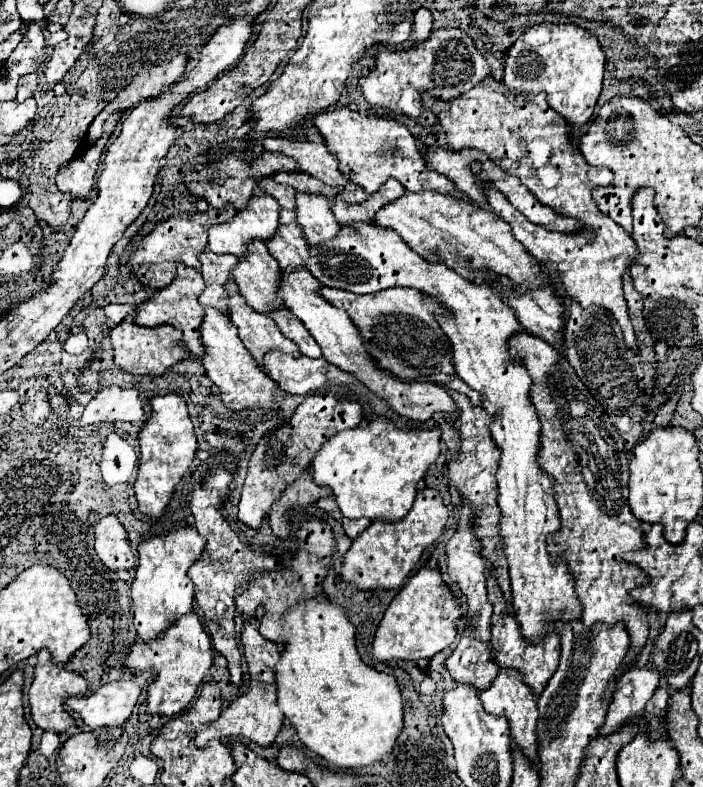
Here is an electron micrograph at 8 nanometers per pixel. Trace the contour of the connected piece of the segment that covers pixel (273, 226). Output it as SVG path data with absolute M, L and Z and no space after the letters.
M254 195L250 203L236 213L228 223L216 225L208 233L208 249L212 253L232 253L236 257L246 257L248 255L248 243L252 241L270 241L278 227L280 227L280 205L274 201L270 195Z

